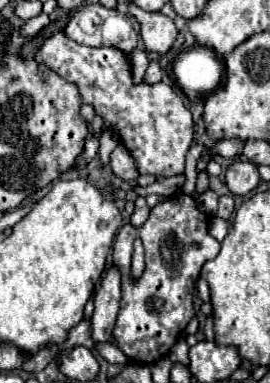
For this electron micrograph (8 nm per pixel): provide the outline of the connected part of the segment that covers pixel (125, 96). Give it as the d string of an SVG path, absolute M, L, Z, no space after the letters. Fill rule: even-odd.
M54 33L34 57L58 75L74 81L84 103L94 105L114 135L130 149L140 175L152 173L158 179L184 171L184 155L194 137L194 123L182 99L166 83L134 85L128 59L118 49L94 49L78 45L64 33Z

